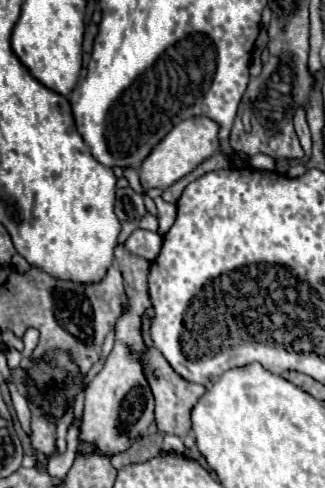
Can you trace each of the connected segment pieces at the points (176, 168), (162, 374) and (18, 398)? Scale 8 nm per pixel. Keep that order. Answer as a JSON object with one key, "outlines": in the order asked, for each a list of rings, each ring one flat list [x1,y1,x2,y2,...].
{"outlines":[[[194,116,188,118,172,128,172,132,152,150,152,154,144,160,140,168,140,182,146,190,150,188,170,188,174,182,190,174,196,166,200,166,204,160,214,156,220,150,220,124,214,122,208,116]],[[156,348,146,350,144,372,148,376,152,394,156,398,158,430,162,434,174,434,174,436,180,436,180,438,188,436,188,432,192,430,192,406,196,406,196,402,206,394,206,386,200,386,200,384,194,384,194,382,180,378,180,374,176,374,172,370,172,366,168,366,166,358]],[[10,382,8,389,12,398,13,406,17,414,17,418,27,435,30,435,31,428,31,412,28,407,26,399,21,395,17,386]]]}

